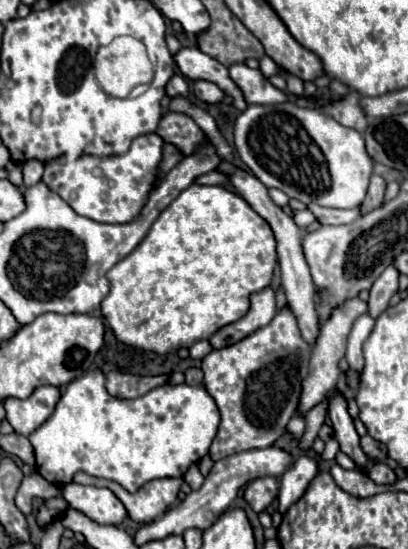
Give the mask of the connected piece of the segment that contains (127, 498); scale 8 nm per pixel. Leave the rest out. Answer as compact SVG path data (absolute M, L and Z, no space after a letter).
M76 473L74 477L76 483L82 485L96 485L96 487L110 487L118 499L126 505L126 509L130 511L130 517L138 523L150 523L156 517L160 517L178 497L178 489L182 485L182 479L154 479L148 483L148 491L140 489L136 493L128 493L122 487L118 487L112 481L106 479L96 479L90 477L86 473Z

